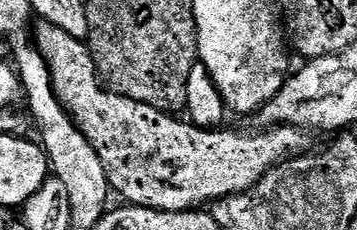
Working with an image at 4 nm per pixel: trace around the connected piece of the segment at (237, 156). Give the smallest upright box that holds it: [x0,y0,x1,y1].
[32,21,311,210]

